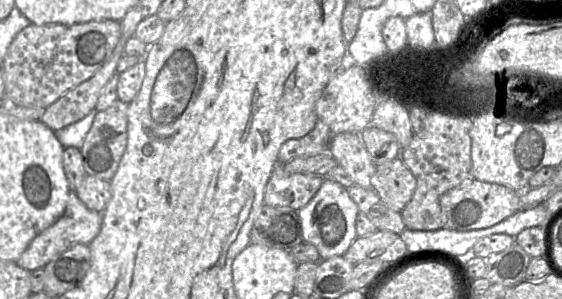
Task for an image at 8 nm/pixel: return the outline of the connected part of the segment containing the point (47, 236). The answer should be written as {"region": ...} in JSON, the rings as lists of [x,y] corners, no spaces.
{"region":[[[70,191],[67,207],[63,215],[50,227],[39,233],[22,253],[16,264],[28,271],[43,268],[54,257],[75,244],[90,244],[99,234],[102,224],[102,214],[88,209],[75,192]]]}

